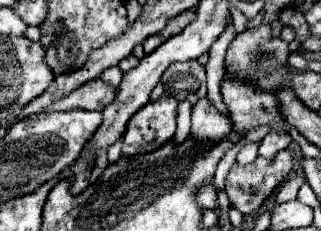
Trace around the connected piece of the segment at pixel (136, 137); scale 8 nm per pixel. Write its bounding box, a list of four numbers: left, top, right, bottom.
[122,96,178,156]

